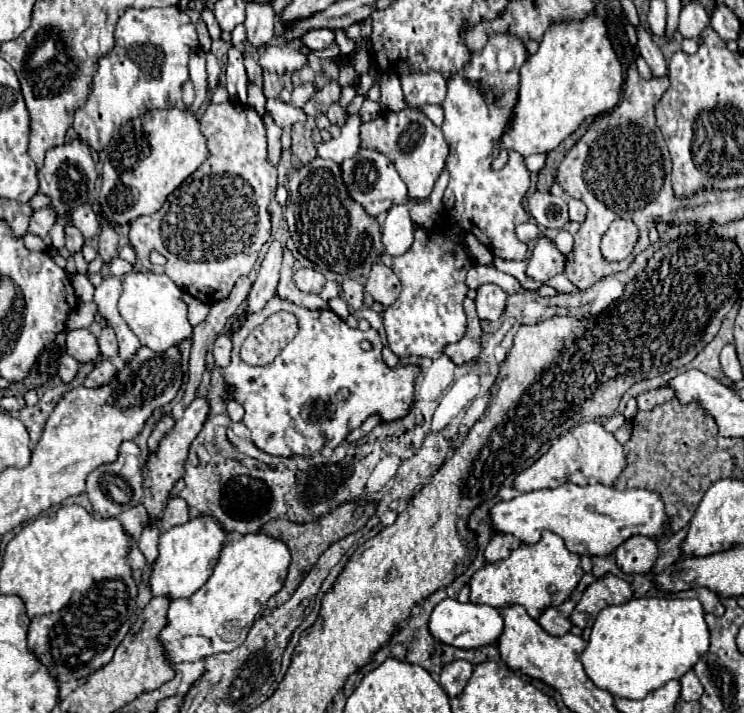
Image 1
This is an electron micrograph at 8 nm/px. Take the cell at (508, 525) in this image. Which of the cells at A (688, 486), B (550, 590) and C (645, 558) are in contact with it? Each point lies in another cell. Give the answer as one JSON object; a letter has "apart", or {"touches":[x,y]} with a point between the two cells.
{"A":{"touches":[648,490]},"B":{"touches":[557,536]},"C":{"touches":[631,536]}}

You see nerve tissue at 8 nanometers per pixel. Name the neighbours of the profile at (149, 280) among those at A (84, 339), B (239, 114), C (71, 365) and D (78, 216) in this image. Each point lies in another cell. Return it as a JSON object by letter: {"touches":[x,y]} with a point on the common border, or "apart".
{"A":"apart","B":{"touches":[167,276]},"C":"apart","D":"apart"}

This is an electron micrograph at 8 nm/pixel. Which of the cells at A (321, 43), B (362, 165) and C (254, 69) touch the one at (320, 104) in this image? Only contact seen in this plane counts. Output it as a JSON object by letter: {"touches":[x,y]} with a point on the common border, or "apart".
{"A":"apart","B":"apart","C":"apart"}

